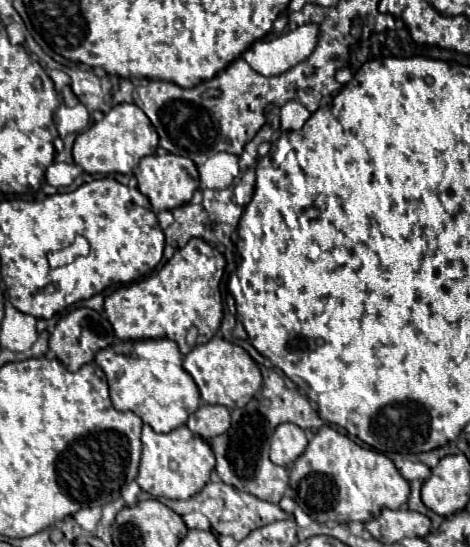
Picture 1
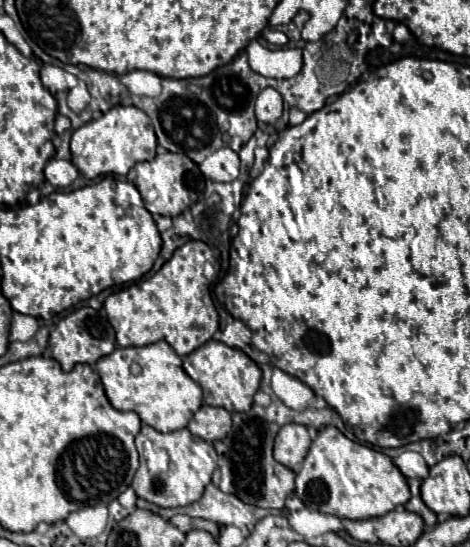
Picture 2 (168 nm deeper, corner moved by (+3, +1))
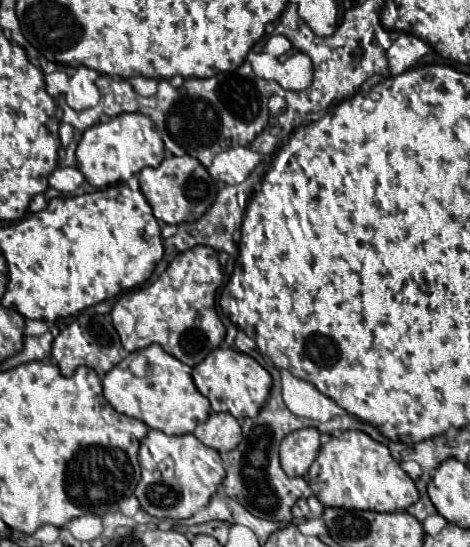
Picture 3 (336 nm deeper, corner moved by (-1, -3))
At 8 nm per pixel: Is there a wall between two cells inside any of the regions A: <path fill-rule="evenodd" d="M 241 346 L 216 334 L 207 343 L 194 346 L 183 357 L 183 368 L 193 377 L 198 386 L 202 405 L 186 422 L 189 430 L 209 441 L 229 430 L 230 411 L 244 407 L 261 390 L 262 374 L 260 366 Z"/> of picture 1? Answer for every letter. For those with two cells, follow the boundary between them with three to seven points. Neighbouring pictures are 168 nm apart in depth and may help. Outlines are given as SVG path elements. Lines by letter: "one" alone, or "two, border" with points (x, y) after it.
A: two, border (203, 402), (224, 405), (230, 410)

